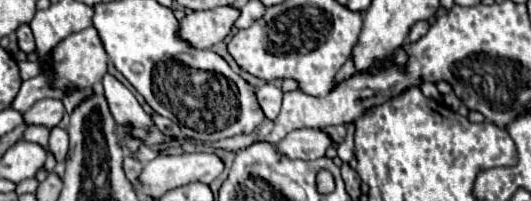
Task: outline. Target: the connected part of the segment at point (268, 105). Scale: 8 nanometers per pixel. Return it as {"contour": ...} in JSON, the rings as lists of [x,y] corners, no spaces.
{"contour":[[[265,83],[263,87],[257,89],[257,101],[259,101],[259,107],[263,109],[265,117],[267,119],[275,119],[279,115],[279,109],[281,109],[281,97],[283,97],[283,91],[271,83]]]}

